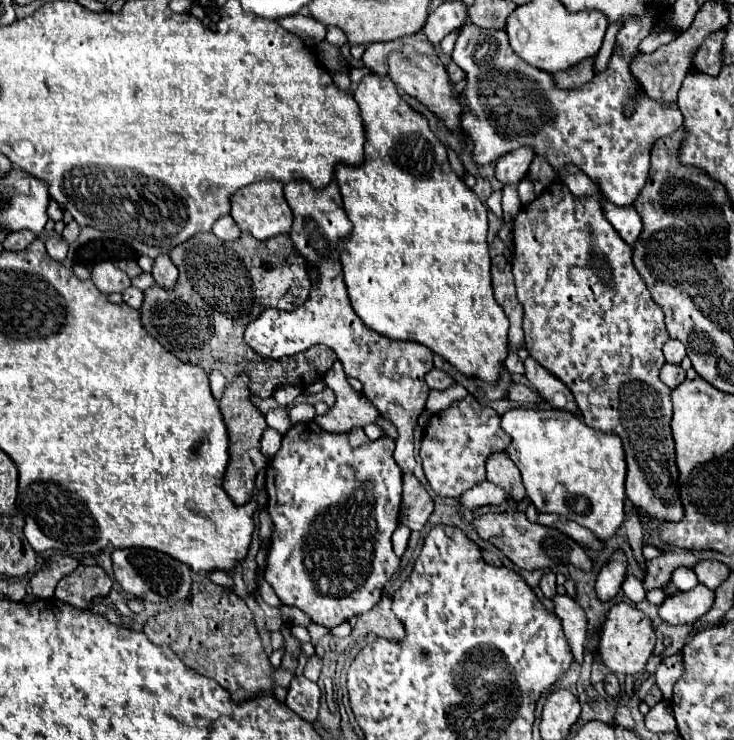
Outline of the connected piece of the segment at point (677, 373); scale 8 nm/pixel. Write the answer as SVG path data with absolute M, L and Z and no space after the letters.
M663 364L659 378L669 386L669 388L677 388L683 380L685 380L685 370L679 364Z

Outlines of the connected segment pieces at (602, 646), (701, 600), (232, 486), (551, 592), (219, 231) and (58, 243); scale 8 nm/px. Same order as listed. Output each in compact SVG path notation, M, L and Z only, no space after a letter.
M617 602L613 608L607 610L599 630L599 646L597 646L597 656L605 668L609 668L615 674L637 676L645 670L645 664L653 654L653 646L655 646L655 630L643 612L625 602Z
M697 584L689 592L673 594L671 598L665 598L663 604L659 604L659 618L665 624L677 626L677 624L693 624L697 618L701 618L711 606L713 606L715 594L703 584Z
M237 376L231 384L227 384L225 394L219 400L219 408L221 408L223 422L229 432L229 464L223 476L223 490L237 506L243 506L255 494L257 472L267 466L267 458L259 450L259 440L267 424L265 424L265 416L249 402L249 390L247 390L245 376Z
M545 572L545 576L543 576L541 582L539 582L539 588L541 588L541 592L543 592L547 598L557 596L557 590L555 590L555 574L553 574L553 572Z
M223 216L223 218L219 218L219 220L215 222L215 226L213 226L213 234L215 234L217 238L221 238L221 240L231 242L231 240L237 240L237 238L239 238L241 230L237 228L237 224L233 222L231 216Z
M49 238L45 242L45 246L47 246L47 252L49 252L49 256L53 260L57 260L57 262L65 260L65 256L67 256L67 244L65 244L63 238Z

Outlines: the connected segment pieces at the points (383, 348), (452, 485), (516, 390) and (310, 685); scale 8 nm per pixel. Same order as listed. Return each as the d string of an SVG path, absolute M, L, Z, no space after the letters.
M293 180L285 184L285 198L293 210L291 240L307 262L321 268L321 284L313 286L307 302L293 312L281 312L277 308L261 312L261 316L247 326L245 342L259 356L271 360L305 352L315 344L329 346L341 360L345 374L357 378L363 384L363 396L375 404L381 416L397 426L399 438L395 448L395 462L403 472L413 472L413 428L419 414L425 410L429 386L425 384L423 376L433 368L433 352L417 342L401 342L379 336L353 312L337 254L339 240L351 232L351 220L343 210L337 182L333 180L325 188L317 190L307 180Z
M469 394L465 400L457 400L447 410L433 414L429 418L429 424L425 426L423 440L421 440L421 462L423 462L425 478L437 496L459 498L463 492L467 492L469 488L473 488L475 484L481 484L485 480L487 458L495 452L505 452L507 446L509 446L509 436L501 430L501 416L493 408L483 408Z
M511 384L509 386L509 390L507 390L507 400L513 400L513 402L517 402L517 404L525 404L525 402L541 402L541 398L535 394L535 392L531 392L527 386L523 386L523 384Z
M295 676L291 680L285 704L297 716L301 716L303 720L309 720L313 724L319 716L319 702L321 702L321 690L315 682L307 680L305 676Z

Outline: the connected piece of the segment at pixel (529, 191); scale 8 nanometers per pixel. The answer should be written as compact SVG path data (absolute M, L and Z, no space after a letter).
M526 174L518 184L518 195L522 205L527 205L536 198L533 188L533 182Z

